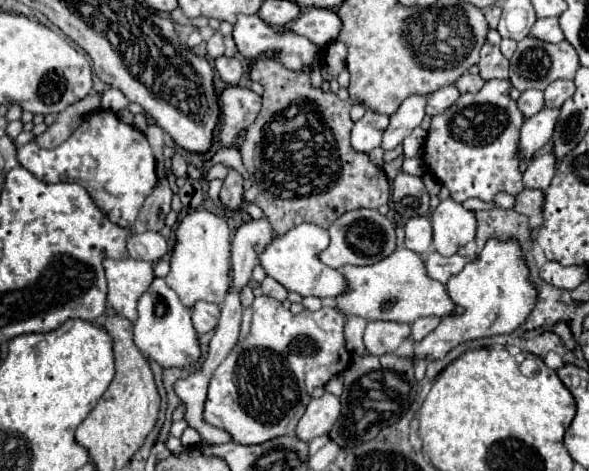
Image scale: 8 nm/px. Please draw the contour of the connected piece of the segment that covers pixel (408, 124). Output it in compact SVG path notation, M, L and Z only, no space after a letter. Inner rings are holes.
M413 95L413 97L407 97L401 107L397 109L395 115L391 115L391 121L389 121L389 127L385 129L383 133L383 143L381 147L385 151L389 149L395 149L397 145L403 143L403 139L415 129L421 125L423 117L425 117L425 95Z

